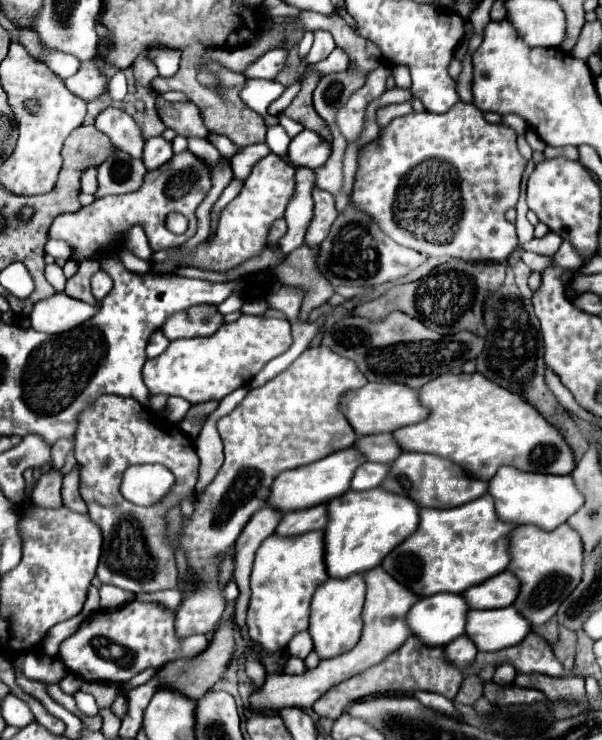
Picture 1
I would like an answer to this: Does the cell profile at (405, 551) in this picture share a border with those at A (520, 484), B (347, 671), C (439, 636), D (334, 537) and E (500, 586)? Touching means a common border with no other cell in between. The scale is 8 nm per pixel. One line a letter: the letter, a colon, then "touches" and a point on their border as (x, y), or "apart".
A: touches (497, 515)
B: touches (398, 582)
C: touches (440, 593)
D: touches (406, 538)
E: touches (484, 580)

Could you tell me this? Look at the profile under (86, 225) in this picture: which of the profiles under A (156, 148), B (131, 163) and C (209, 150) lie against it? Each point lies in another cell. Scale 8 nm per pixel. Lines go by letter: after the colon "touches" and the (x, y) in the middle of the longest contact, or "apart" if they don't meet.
A: touches (162, 164)
B: touches (126, 192)
C: touches (201, 157)

